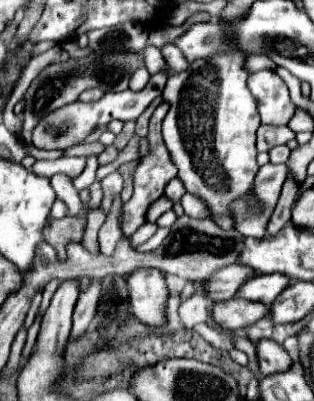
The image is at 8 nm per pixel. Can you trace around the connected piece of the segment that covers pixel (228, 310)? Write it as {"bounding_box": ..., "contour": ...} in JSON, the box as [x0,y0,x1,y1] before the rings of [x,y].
{"bounding_box":[214,298,270,330],"contour":[[[232,298],[228,302],[214,304],[214,320],[220,326],[226,326],[230,330],[252,326],[258,320],[268,318],[268,316],[270,316],[270,306],[256,304],[246,298]]]}

